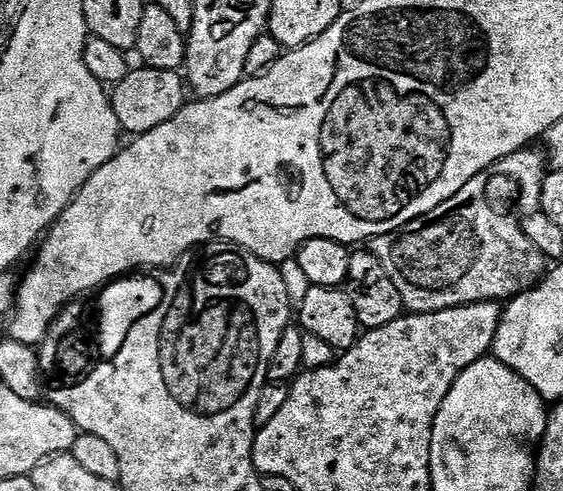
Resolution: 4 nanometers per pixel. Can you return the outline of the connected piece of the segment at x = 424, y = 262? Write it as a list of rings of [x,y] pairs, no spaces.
[[[531,151],[498,160],[429,214],[369,241],[369,250],[385,266],[408,313],[449,310],[482,300],[507,302],[543,279],[545,257],[529,242],[519,212],[519,207],[539,208],[545,156]]]

